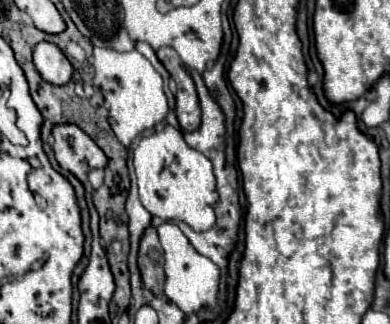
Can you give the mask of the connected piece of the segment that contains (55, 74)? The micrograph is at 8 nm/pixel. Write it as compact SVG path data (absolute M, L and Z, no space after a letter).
M38 42L34 46L34 64L40 76L50 84L66 84L72 78L72 64L54 42Z

